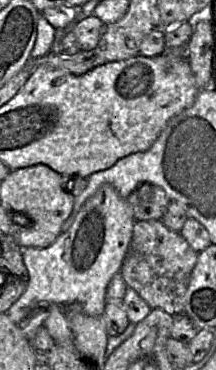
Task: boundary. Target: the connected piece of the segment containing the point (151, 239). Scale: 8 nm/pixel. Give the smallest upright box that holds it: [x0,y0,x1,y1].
[119,220,197,315]

